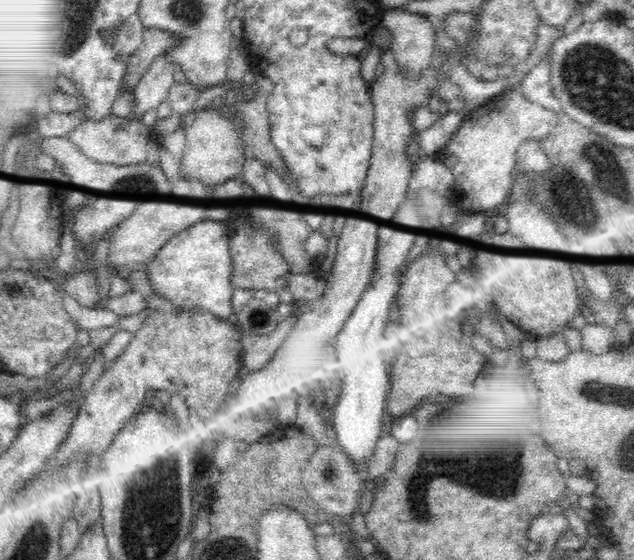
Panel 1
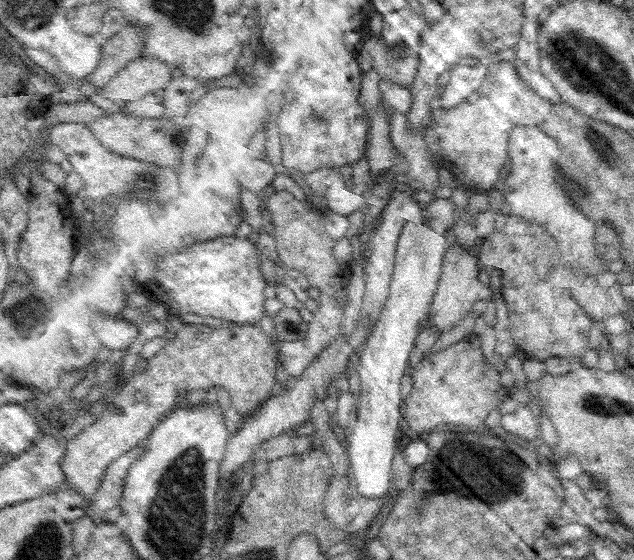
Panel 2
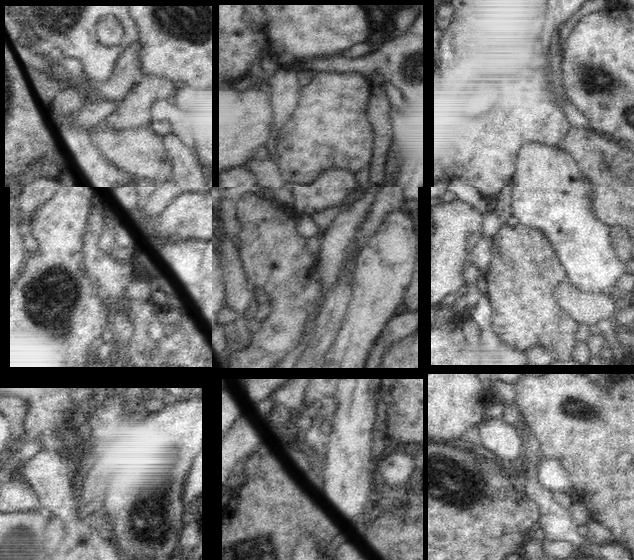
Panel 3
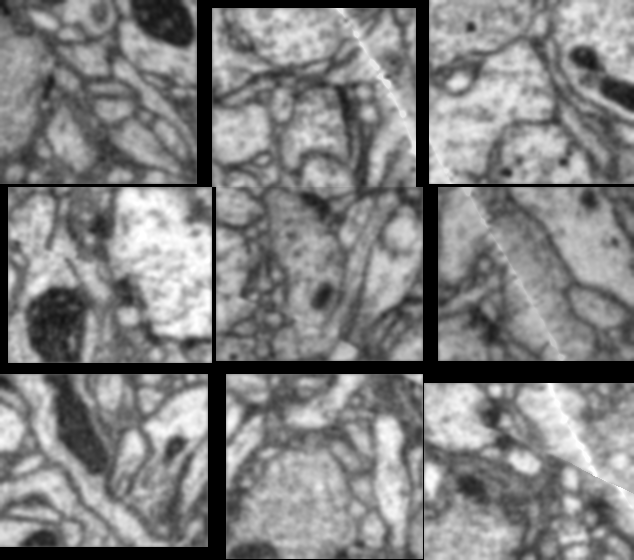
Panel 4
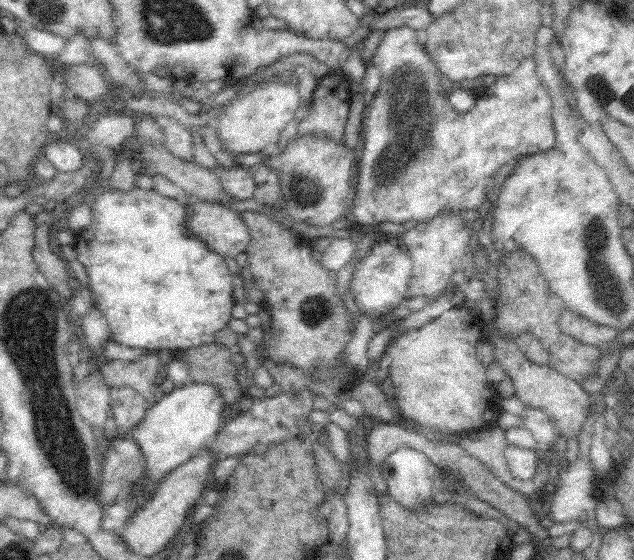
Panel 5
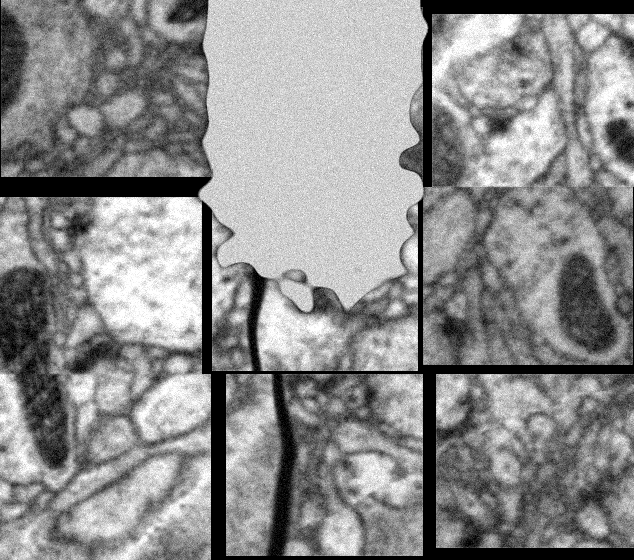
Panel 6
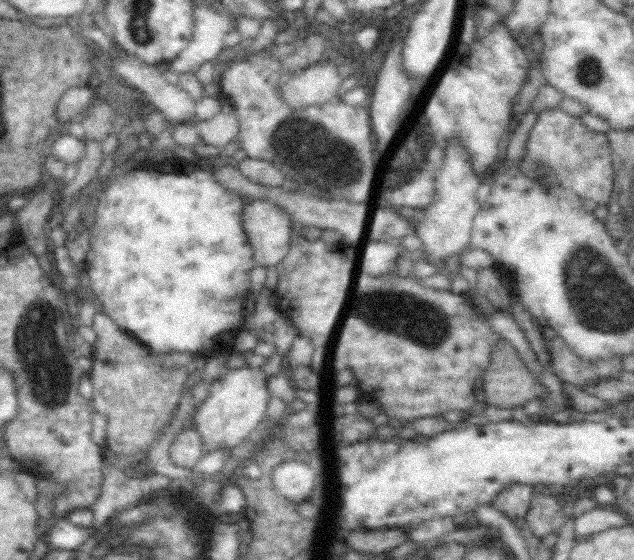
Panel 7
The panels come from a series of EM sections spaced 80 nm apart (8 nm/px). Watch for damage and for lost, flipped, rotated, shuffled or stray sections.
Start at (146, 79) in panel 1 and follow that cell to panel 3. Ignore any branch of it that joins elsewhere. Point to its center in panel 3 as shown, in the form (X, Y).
(134, 110)

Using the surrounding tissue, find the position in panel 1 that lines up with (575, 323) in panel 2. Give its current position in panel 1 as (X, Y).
(565, 299)

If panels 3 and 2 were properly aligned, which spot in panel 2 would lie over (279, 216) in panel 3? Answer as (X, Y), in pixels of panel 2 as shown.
(312, 217)

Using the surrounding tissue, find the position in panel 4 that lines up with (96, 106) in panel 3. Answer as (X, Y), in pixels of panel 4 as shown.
(88, 83)

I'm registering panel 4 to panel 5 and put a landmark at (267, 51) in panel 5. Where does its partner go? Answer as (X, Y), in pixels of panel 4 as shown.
(242, 73)

